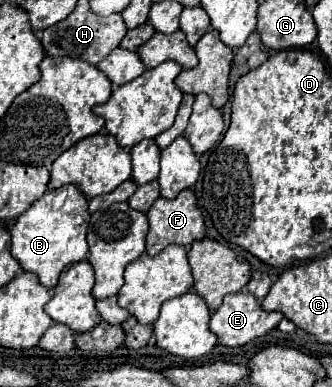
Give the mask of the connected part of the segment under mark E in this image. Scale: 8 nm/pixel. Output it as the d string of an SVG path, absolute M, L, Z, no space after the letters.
M238 292L224 296L222 306L210 318L210 330L222 346L236 348L266 336L282 318L280 312L264 312L250 292Z

